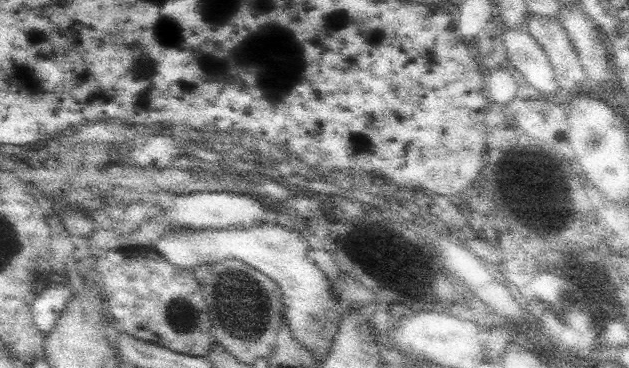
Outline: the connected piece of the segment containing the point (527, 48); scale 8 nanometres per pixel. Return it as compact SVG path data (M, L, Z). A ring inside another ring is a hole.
M526 25L518 29L506 29L502 35L504 53L508 61L524 75L524 79L544 95L552 95L558 89L556 75L544 53L544 47L530 37Z

